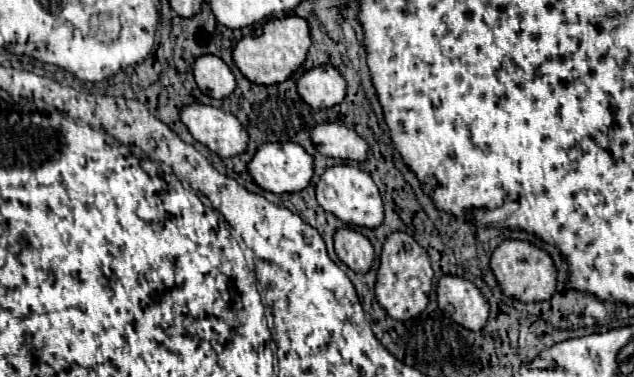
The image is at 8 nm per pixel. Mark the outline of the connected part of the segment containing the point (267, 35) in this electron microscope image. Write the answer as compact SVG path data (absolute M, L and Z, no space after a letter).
M286 16L282 20L272 18L264 26L256 28L248 36L244 36L236 44L232 58L234 58L236 68L250 82L270 86L270 84L284 82L304 62L308 46L310 46L310 28L308 28L306 20L302 20L298 16Z

